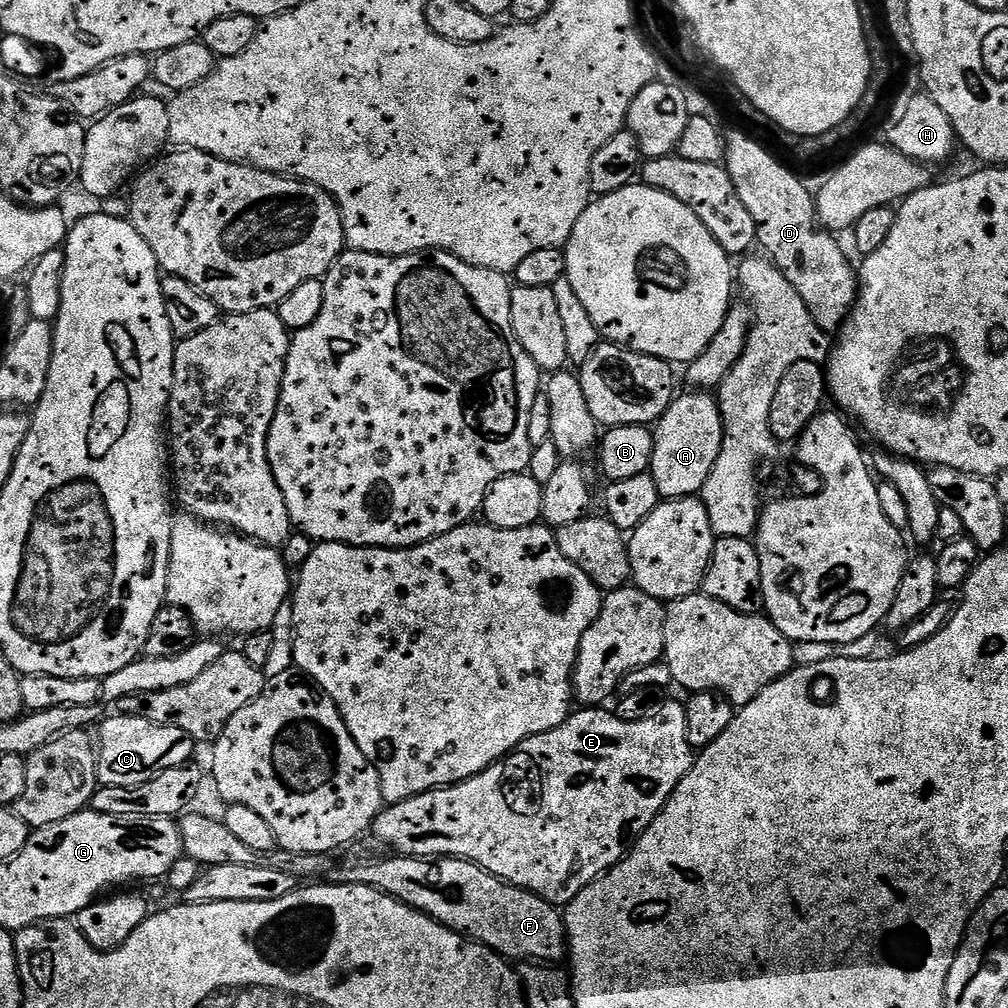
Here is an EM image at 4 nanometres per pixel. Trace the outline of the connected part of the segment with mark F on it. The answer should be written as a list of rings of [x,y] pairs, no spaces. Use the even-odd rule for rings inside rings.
[[[389,855],[389,860],[368,860],[365,864],[352,864],[349,868],[336,868],[330,876],[333,884],[357,884],[370,886],[382,894],[402,901],[406,906],[425,912],[427,916],[468,937],[494,949],[509,961],[528,960],[524,962],[560,962],[565,959],[568,950],[568,931],[564,929],[561,909],[527,892],[525,888],[515,888],[505,880],[499,880],[473,860],[461,860],[459,856],[442,856],[439,858],[421,858],[418,856]]]

